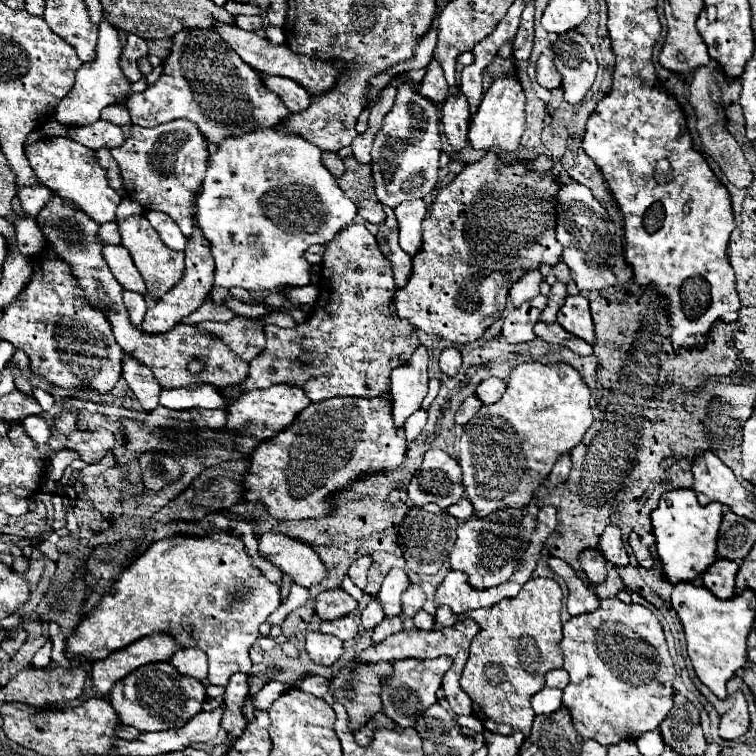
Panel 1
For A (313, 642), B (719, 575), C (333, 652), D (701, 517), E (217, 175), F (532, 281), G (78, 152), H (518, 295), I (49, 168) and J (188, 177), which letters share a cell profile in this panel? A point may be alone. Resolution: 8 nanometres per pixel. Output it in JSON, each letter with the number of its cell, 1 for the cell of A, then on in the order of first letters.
{"A":1,"B":2,"C":1,"D":3,"E":4,"F":5,"G":6,"H":5,"I":6,"J":7}

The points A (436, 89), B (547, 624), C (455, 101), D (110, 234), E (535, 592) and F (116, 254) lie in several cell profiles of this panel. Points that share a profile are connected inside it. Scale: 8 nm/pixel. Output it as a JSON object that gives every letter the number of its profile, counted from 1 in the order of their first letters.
{"A":1,"B":2,"C":3,"D":4,"E":2,"F":5}

